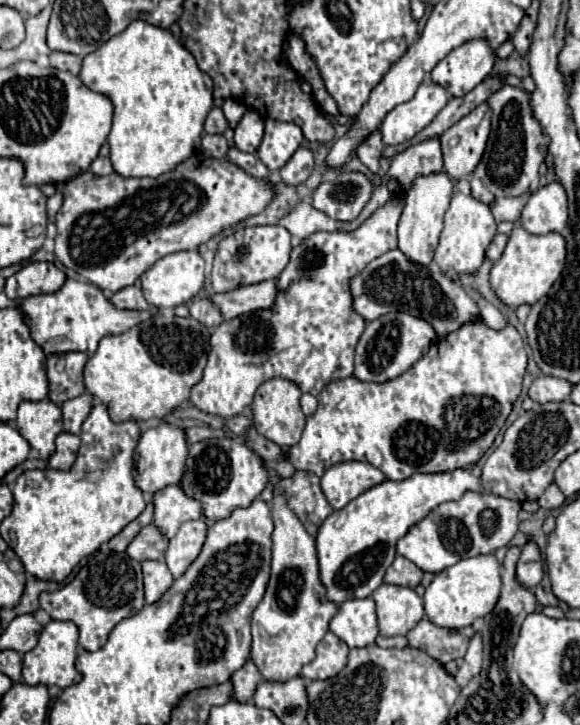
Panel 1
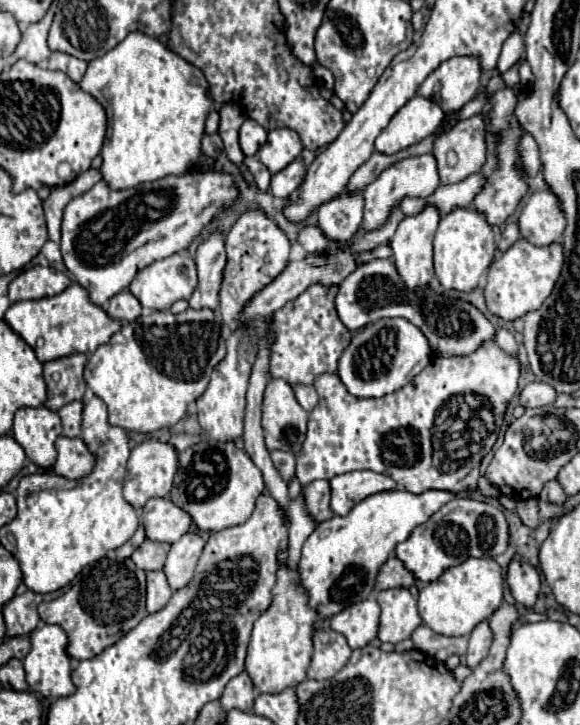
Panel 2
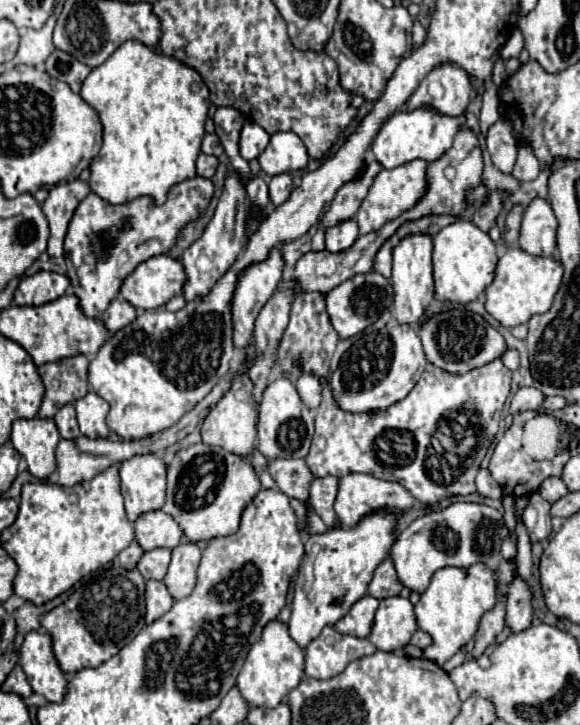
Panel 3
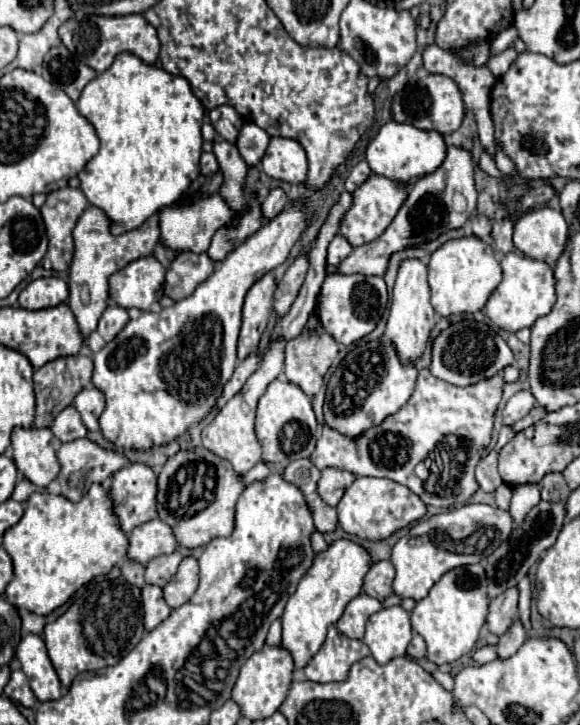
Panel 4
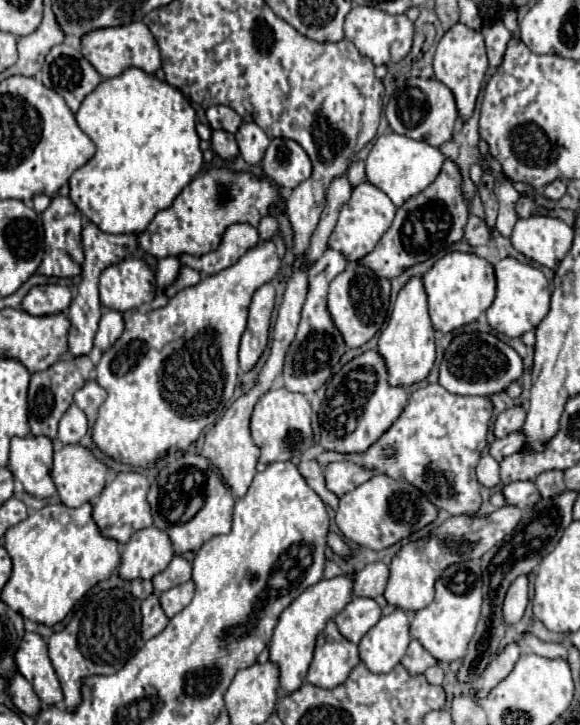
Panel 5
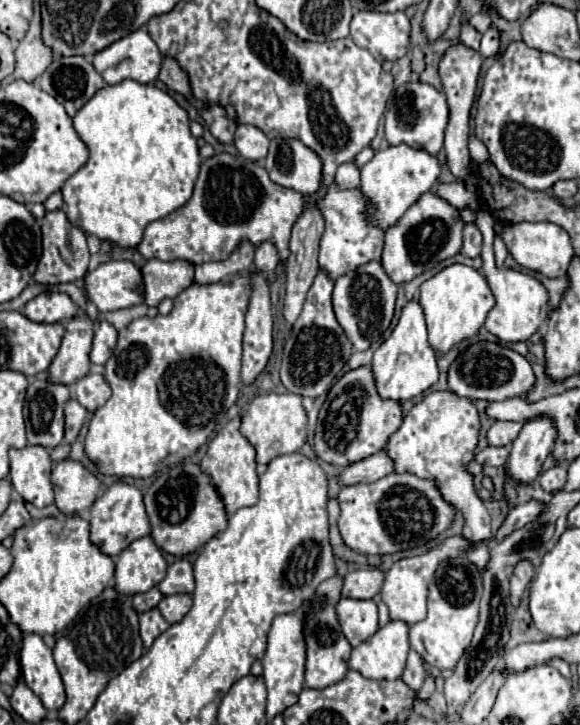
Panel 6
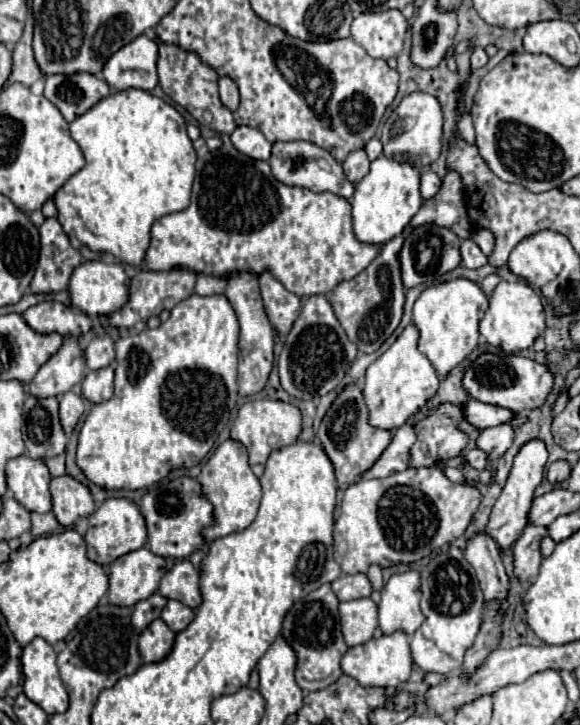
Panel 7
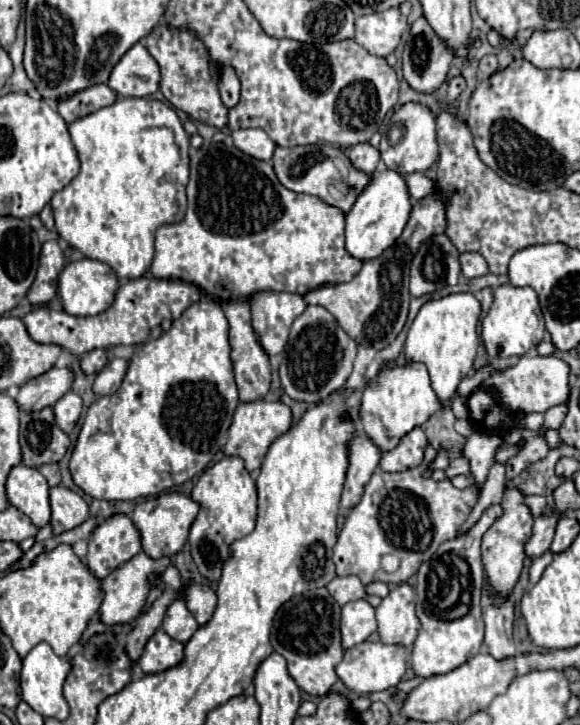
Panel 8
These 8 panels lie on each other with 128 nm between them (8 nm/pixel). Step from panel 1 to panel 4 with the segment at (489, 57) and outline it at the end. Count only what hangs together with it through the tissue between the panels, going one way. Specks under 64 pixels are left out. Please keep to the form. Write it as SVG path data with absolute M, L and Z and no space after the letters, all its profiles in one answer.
M428 74L410 82L404 90L396 92L392 98L392 118L400 124L412 124L420 130L434 130L442 136L456 132L464 118L462 92L454 80L442 74Z

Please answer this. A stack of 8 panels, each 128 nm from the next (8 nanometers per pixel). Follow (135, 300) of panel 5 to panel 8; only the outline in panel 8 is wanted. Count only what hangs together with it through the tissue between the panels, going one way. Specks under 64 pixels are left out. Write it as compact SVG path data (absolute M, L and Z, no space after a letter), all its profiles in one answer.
M82 258L78 262L70 262L58 276L58 296L62 308L72 316L96 316L110 306L114 292L118 288L118 278L112 268L100 260Z

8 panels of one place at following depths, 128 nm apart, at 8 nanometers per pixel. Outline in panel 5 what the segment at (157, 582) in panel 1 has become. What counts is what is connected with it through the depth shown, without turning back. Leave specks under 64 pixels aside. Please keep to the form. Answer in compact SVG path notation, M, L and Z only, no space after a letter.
M152 594L142 602L142 638L150 640L154 638L158 632L162 632L162 628L166 628L168 618L160 608L158 596Z

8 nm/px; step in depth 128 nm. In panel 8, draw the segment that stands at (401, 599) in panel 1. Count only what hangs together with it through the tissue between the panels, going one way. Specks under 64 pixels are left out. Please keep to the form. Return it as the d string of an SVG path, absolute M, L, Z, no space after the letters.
M362 642L344 652L344 660L336 666L338 678L348 690L358 694L370 694L394 688L406 672L406 650L398 646L386 646L382 642Z

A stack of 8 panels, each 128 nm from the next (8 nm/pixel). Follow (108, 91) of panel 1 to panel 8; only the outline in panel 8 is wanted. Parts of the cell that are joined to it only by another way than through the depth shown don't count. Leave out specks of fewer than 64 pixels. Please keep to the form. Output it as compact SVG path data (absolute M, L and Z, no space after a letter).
M118 98L116 104L68 124L68 132L80 158L80 172L50 200L56 232L68 246L76 248L86 258L108 264L120 280L138 280L152 264L156 230L164 224L184 220L190 148L188 134L176 112L168 104L152 98Z

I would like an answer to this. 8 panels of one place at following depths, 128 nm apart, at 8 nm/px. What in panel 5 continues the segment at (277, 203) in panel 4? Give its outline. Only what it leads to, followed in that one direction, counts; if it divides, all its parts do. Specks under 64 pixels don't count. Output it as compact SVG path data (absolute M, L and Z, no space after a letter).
M266 216L260 220L258 226L258 234L260 234L260 242L268 242L278 234L278 222L274 216Z

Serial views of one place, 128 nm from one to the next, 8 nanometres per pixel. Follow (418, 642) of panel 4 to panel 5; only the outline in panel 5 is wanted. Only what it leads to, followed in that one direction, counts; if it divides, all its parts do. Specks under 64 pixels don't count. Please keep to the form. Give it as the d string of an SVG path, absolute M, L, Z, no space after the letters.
M412 640L406 656L402 658L402 666L408 670L408 674L412 674L412 676L424 674L426 668L430 668L434 664L436 664L436 660L416 640Z

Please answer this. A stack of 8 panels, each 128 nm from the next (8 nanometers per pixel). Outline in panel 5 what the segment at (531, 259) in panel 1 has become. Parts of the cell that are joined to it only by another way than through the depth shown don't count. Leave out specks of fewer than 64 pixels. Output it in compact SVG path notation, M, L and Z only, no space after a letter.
M504 258L494 264L496 274L496 298L486 310L488 324L502 336L520 338L524 332L534 330L546 316L550 308L550 290L546 276L528 264L522 264L514 258Z

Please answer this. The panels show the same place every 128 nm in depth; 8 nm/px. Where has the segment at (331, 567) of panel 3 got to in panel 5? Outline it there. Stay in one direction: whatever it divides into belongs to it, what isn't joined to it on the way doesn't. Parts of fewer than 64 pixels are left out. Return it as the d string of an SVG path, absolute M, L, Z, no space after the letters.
M338 576L332 580L320 580L318 584L306 588L278 618L274 628L274 636L270 640L270 662L274 662L280 670L280 694L296 692L306 678L312 654L314 640L318 632L326 626L326 620L334 618L348 602L352 600L352 578Z

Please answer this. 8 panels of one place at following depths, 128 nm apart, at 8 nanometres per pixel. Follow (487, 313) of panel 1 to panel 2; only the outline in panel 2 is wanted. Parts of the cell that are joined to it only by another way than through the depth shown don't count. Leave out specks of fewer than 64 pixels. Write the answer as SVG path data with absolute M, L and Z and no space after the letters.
M498 330L496 332L496 344L506 352L506 354L510 354L510 356L516 356L516 352L518 352L518 344L516 344L516 340L514 340L514 336L508 332L508 330Z

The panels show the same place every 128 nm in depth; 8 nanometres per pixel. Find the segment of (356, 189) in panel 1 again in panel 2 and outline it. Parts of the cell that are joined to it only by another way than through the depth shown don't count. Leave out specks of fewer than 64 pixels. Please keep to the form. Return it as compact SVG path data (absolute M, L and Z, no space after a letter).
M340 194L318 208L320 230L328 240L348 242L362 224L362 194Z

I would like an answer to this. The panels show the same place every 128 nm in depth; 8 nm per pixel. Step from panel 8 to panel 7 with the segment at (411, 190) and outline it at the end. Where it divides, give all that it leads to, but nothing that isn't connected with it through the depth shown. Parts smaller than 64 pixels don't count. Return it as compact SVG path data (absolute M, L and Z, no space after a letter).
M424 170L424 172L422 172L422 178L420 178L420 192L422 192L422 198L424 198L424 200L432 198L432 196L438 192L438 188L440 188L440 178L438 178L434 172Z

